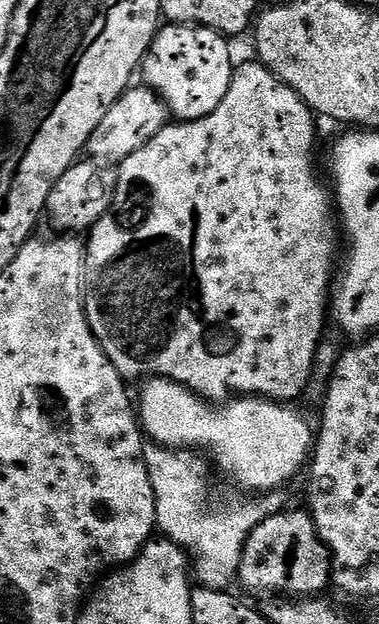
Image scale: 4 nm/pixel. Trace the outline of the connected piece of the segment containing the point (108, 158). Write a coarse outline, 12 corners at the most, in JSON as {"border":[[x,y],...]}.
{"border":[[131,86],[84,152],[117,166],[168,123],[165,104]]}

